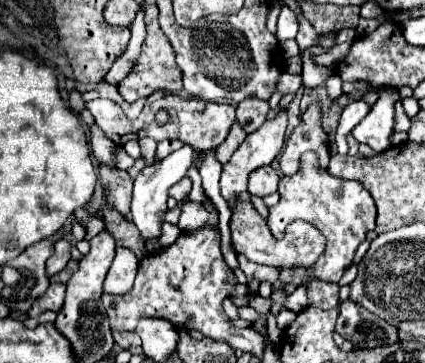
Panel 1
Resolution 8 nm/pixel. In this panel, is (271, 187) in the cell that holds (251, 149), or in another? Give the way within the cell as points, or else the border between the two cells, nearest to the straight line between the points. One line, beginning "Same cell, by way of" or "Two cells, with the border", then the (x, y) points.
Two cells, with the border (248, 190), (249, 175), (253, 171), (259, 170), (261, 167), (271, 164)

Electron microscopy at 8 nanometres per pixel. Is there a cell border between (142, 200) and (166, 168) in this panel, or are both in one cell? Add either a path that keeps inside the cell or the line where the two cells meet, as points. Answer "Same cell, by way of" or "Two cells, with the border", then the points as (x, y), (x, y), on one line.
Same cell, by way of (152, 184)

